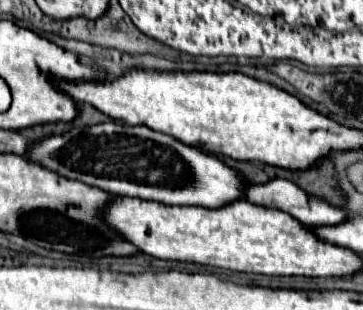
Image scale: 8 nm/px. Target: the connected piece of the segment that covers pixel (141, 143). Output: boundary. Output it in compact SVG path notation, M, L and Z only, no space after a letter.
M124 122L72 128L60 136L44 138L32 144L26 158L64 178L80 180L114 196L134 196L180 206L222 208L232 200L244 198L240 196L240 188L248 184L244 174L226 166L214 154L146 126L128 126Z

